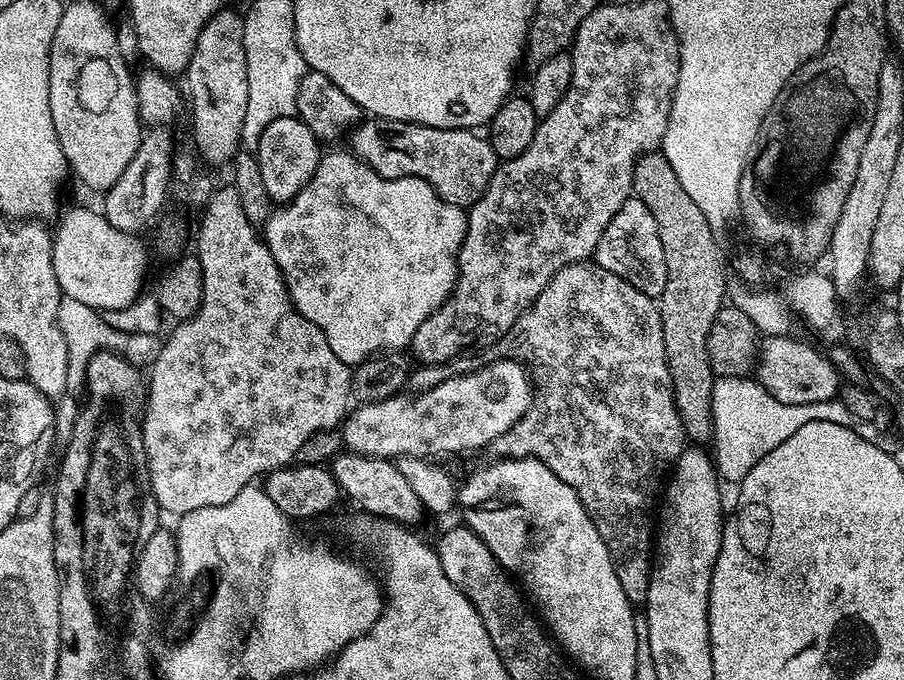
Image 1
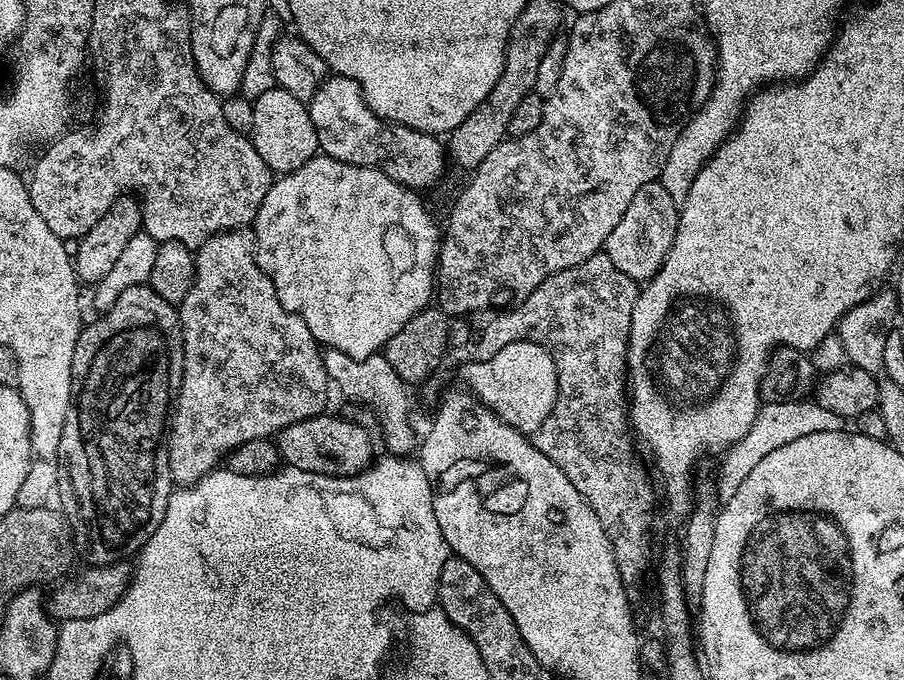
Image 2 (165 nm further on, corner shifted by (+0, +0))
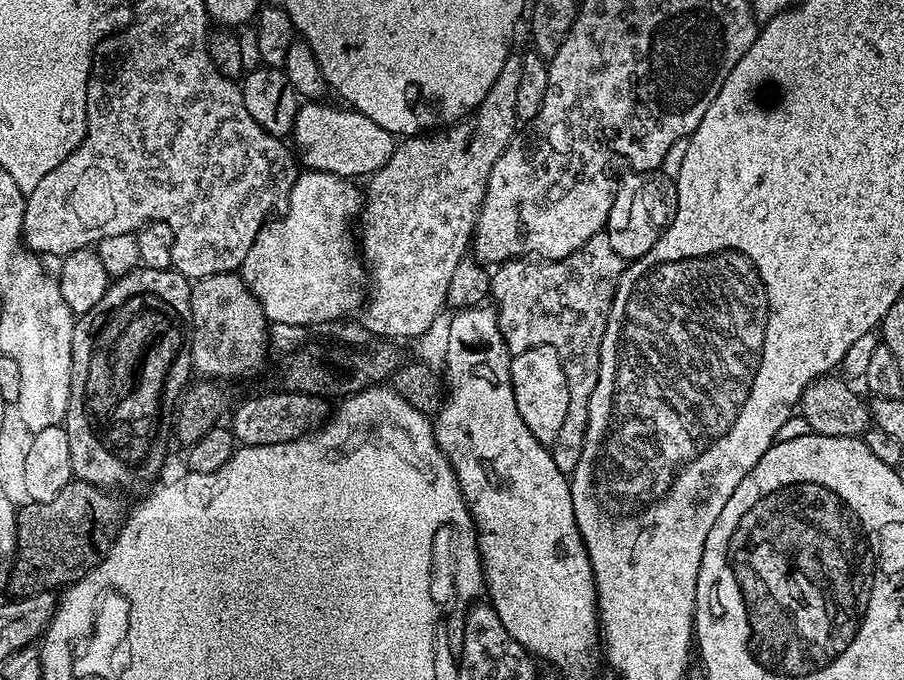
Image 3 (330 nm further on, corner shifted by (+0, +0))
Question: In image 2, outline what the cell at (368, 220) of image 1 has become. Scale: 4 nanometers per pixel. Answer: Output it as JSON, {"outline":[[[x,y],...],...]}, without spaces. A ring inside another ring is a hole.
{"outline":[[[317,154],[312,157],[306,166],[294,172],[285,172],[279,178],[273,179],[270,190],[266,190],[266,198],[262,198],[262,206],[258,210],[254,221],[256,234],[256,261],[260,269],[274,282],[274,290],[286,306],[294,314],[298,314],[310,326],[310,334],[324,348],[337,348],[342,354],[350,354],[350,358],[366,358],[377,355],[406,322],[417,316],[422,309],[433,303],[434,293],[438,288],[438,261],[440,259],[440,246],[442,243],[441,225],[436,225],[430,209],[424,205],[419,191],[408,188],[404,184],[394,182],[380,168],[367,168],[354,166],[346,162],[338,162],[334,158]]]}

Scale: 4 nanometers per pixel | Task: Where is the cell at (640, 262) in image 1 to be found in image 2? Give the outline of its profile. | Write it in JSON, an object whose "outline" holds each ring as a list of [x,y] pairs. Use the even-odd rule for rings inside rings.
{"outline":[[[659,182],[642,186],[630,206],[626,206],[626,214],[614,230],[610,230],[610,238],[606,238],[603,251],[607,252],[610,262],[622,270],[631,280],[646,282],[662,266],[670,246],[674,242],[674,234],[678,230],[680,208],[674,198],[670,198],[666,186]]]}

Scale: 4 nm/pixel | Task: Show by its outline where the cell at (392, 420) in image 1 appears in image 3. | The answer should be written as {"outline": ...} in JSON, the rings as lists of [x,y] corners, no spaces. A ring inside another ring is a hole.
{"outline":[[[540,344],[537,348],[527,348],[525,352],[517,352],[511,357],[512,389],[518,406],[518,414],[522,414],[522,422],[541,442],[555,440],[566,416],[568,405],[568,383],[562,370],[562,362],[556,349]]]}

